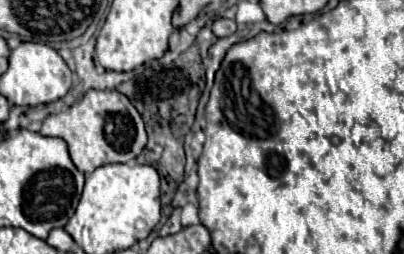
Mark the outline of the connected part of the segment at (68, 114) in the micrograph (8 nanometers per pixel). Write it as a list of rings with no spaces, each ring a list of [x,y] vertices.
[[[90,90],[84,94],[84,98],[70,108],[50,114],[40,130],[44,136],[60,136],[66,140],[70,148],[70,158],[76,164],[76,168],[84,174],[94,172],[98,166],[114,164],[114,162],[134,162],[134,158],[142,152],[146,146],[146,132],[144,122],[138,110],[132,106],[132,102],[112,90]]]

